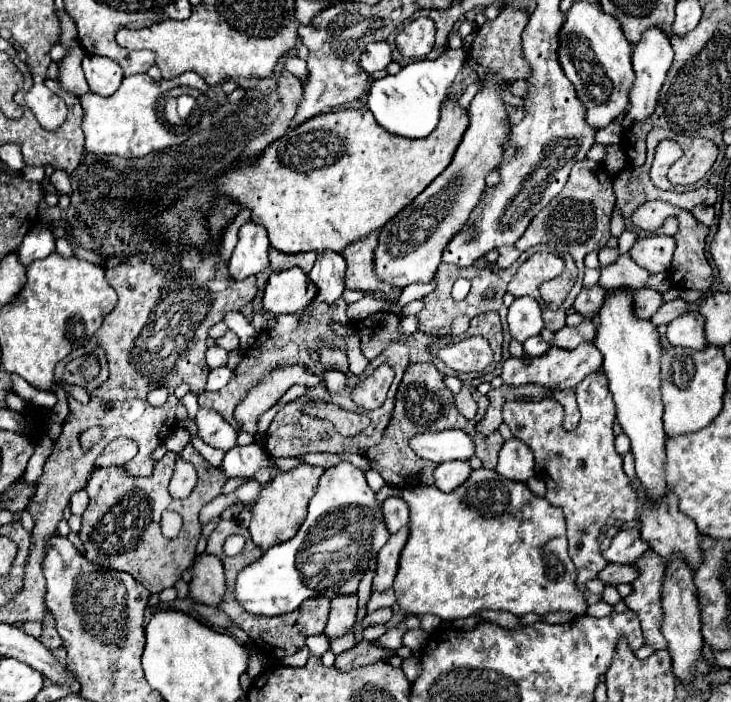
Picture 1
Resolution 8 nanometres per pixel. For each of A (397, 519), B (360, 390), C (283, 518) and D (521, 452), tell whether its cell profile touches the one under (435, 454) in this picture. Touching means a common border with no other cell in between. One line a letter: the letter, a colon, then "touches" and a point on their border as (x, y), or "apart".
A: apart
B: apart
C: apart
D: apart

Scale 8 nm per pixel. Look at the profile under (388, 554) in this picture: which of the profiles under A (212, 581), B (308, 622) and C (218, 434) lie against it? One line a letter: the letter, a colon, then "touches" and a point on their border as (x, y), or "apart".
A: apart
B: apart
C: apart

